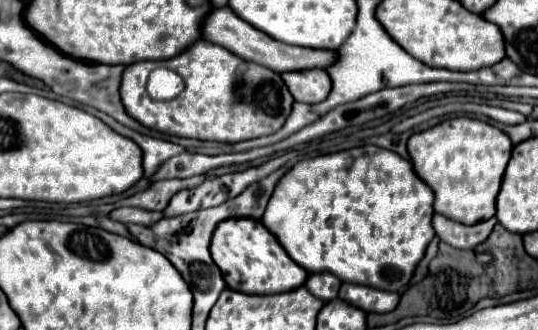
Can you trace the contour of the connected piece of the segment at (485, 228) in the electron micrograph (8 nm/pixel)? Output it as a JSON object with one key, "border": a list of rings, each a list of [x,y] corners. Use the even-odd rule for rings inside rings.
{"border":[[[436,213],[434,219],[432,219],[432,225],[434,225],[436,235],[444,243],[448,243],[448,245],[452,245],[456,249],[474,249],[478,243],[482,243],[490,235],[492,227],[496,225],[496,219],[492,217],[488,221],[480,221],[480,223],[468,227],[468,225],[456,223],[456,221]]]}

